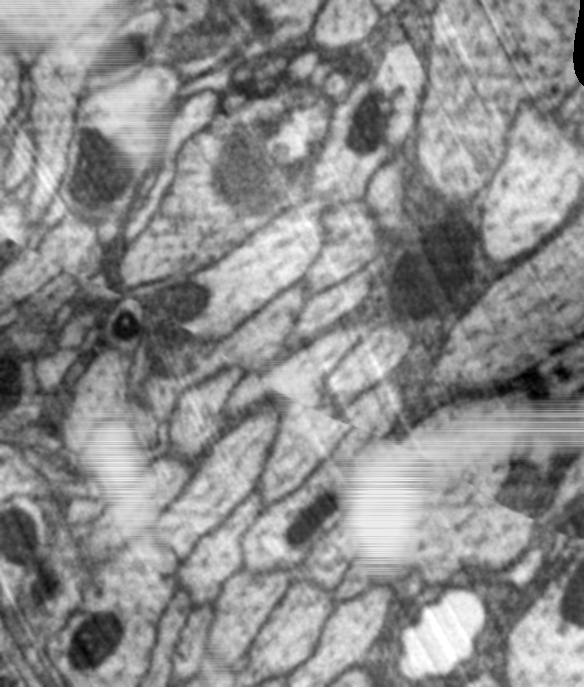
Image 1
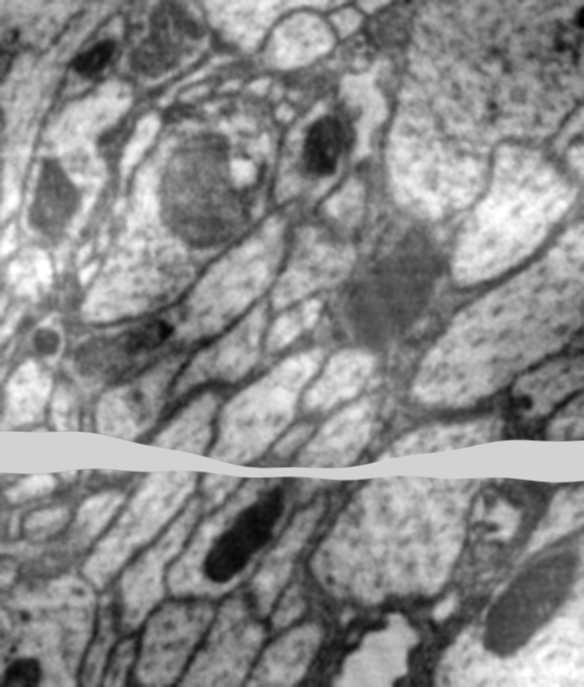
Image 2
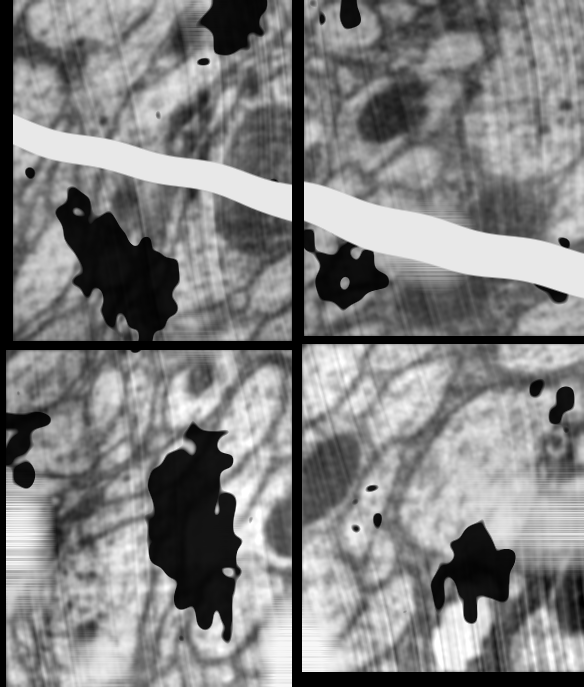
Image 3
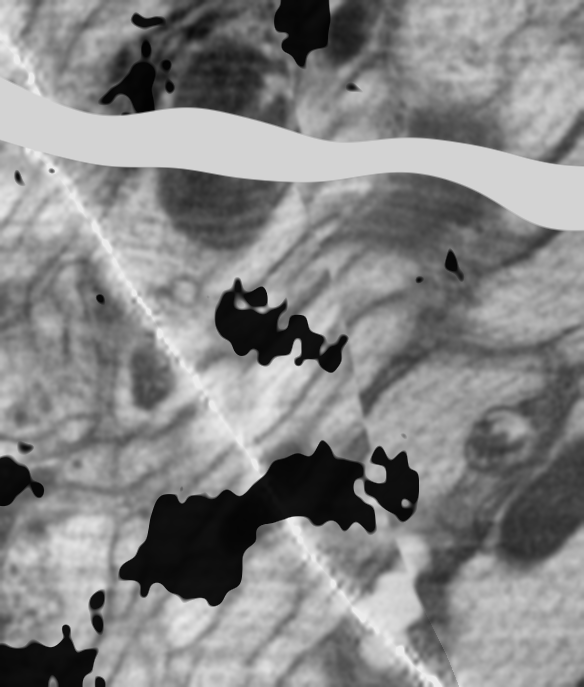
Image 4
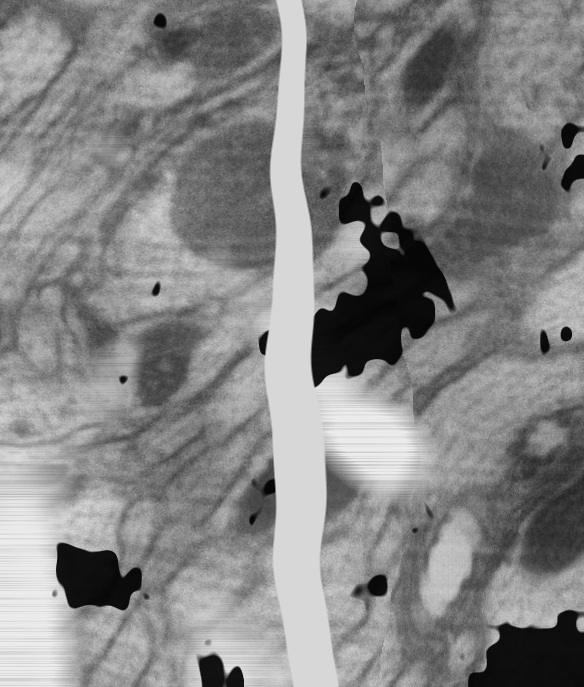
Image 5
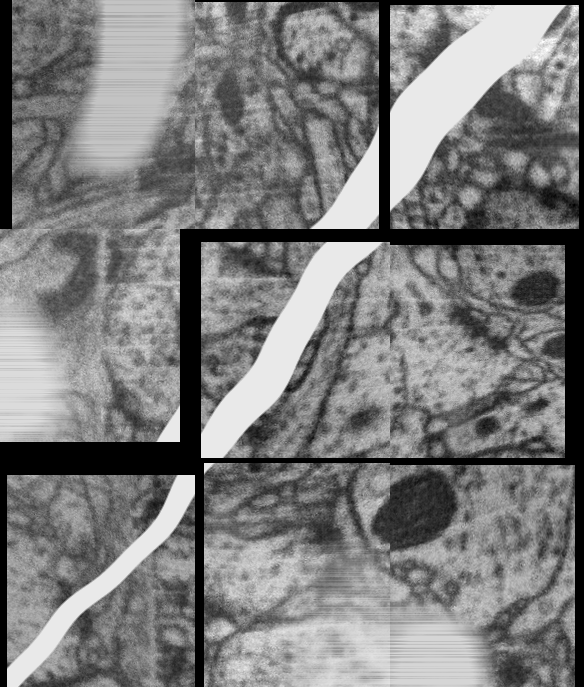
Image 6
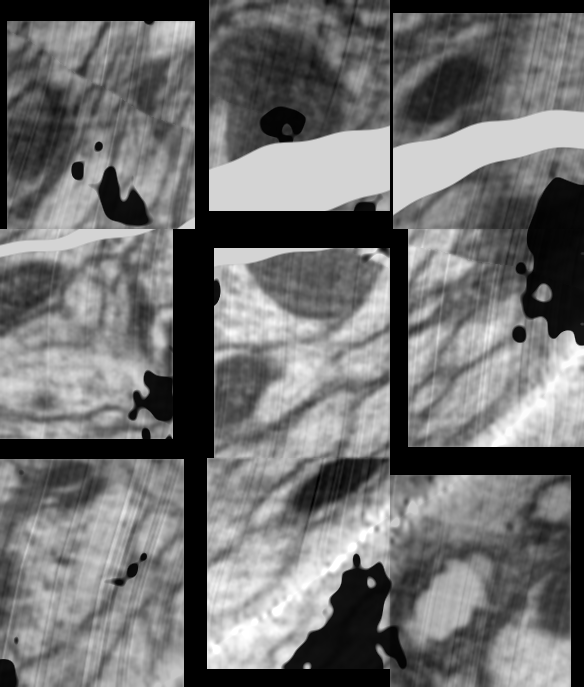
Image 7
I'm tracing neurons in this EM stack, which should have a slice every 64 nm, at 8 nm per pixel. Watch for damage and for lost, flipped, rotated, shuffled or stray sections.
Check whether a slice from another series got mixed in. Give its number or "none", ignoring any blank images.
6

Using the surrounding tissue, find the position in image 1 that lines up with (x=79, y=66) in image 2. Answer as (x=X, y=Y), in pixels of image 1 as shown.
(x=121, y=48)

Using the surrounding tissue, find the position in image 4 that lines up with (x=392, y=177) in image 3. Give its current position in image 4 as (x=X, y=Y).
(x=341, y=115)

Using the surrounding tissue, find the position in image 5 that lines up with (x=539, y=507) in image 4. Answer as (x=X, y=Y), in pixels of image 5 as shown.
(x=558, y=523)

